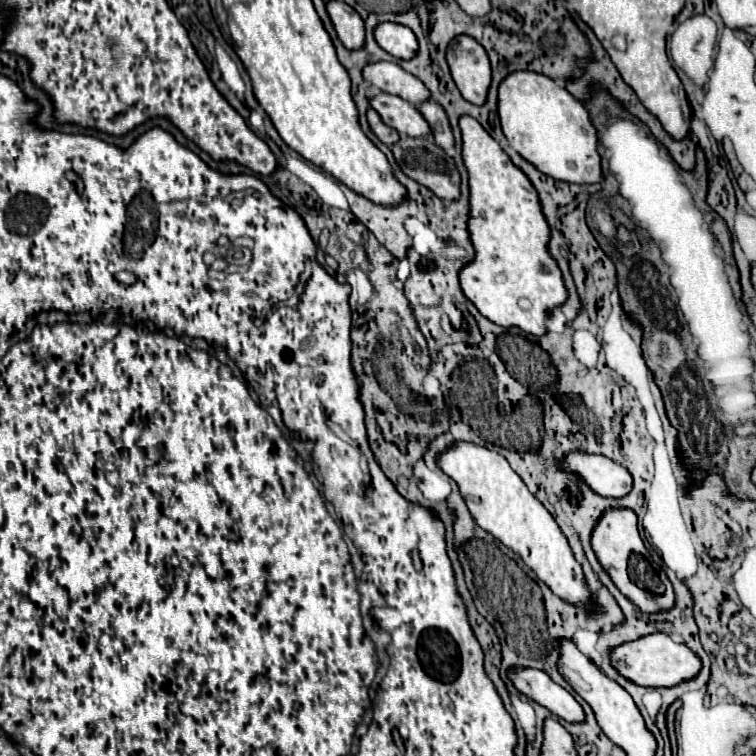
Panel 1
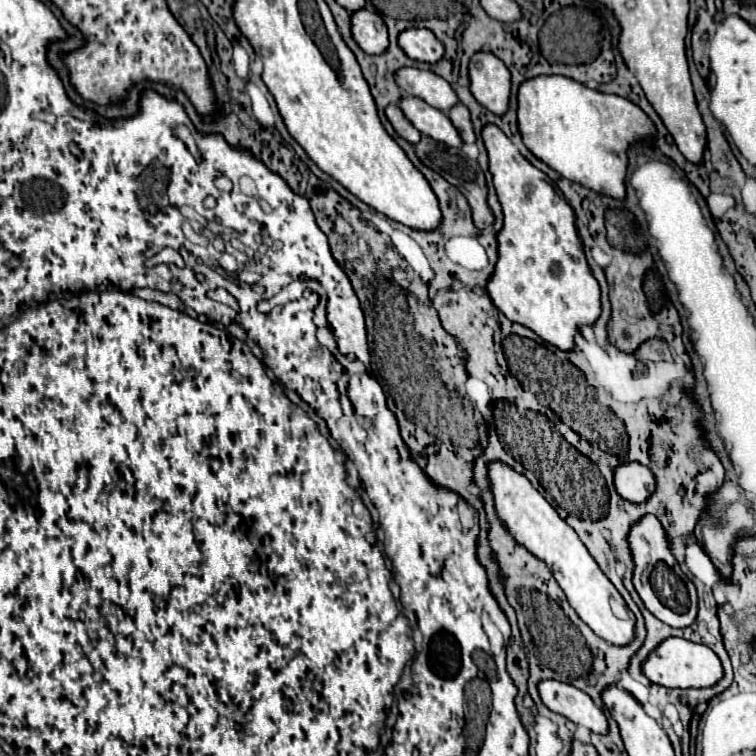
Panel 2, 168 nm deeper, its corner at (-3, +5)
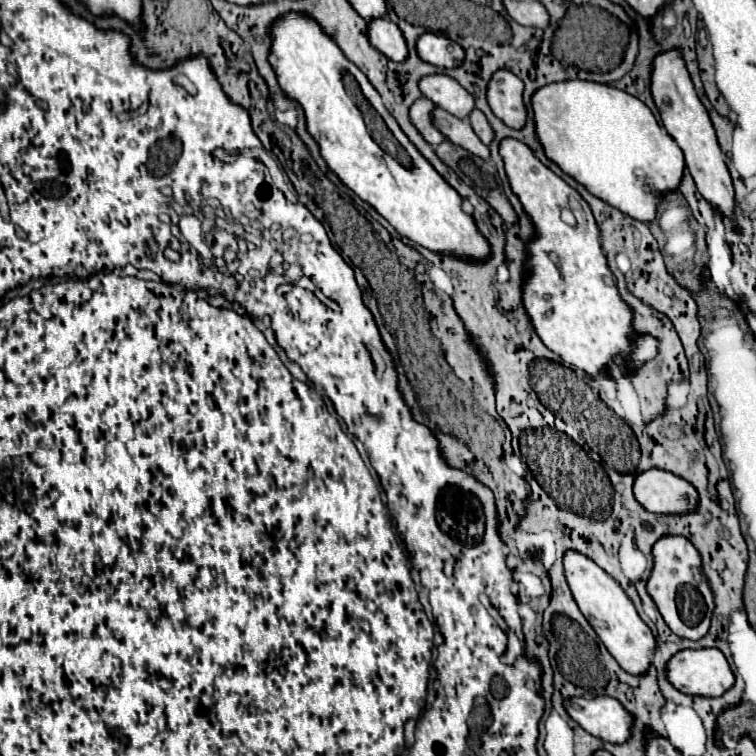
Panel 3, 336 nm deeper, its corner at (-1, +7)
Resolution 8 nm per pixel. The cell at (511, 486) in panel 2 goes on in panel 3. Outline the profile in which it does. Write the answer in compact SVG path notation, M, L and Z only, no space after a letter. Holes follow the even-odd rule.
M569 548L563 554L563 568L565 578L571 588L571 594L581 610L581 614L587 618L591 628L597 632L609 654L621 664L623 670L631 674L641 674L647 670L649 662L653 660L655 650L655 638L647 624L639 618L633 602L627 598L623 588L593 560L589 560L585 554Z

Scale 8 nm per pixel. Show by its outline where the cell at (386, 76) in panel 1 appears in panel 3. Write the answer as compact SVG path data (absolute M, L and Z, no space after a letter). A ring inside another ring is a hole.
M429 74L419 80L421 94L435 106L447 110L457 118L467 118L473 110L473 96L447 74Z

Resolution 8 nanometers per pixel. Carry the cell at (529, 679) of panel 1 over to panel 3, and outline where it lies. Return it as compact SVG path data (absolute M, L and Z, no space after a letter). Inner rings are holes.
M575 696L563 702L567 714L589 734L613 742L623 744L629 738L629 724L631 716L625 712L625 708L609 698L609 696L595 696L595 698L583 698Z

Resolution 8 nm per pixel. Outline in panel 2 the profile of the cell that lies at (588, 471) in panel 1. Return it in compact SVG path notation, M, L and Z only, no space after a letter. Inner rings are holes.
M625 462L615 468L615 488L629 502L647 502L655 492L655 476L637 462Z

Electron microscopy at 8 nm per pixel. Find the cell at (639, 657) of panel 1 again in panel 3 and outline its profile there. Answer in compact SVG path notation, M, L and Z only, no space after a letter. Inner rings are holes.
M717 648L681 650L667 662L667 680L685 694L721 696L735 682L735 676Z

